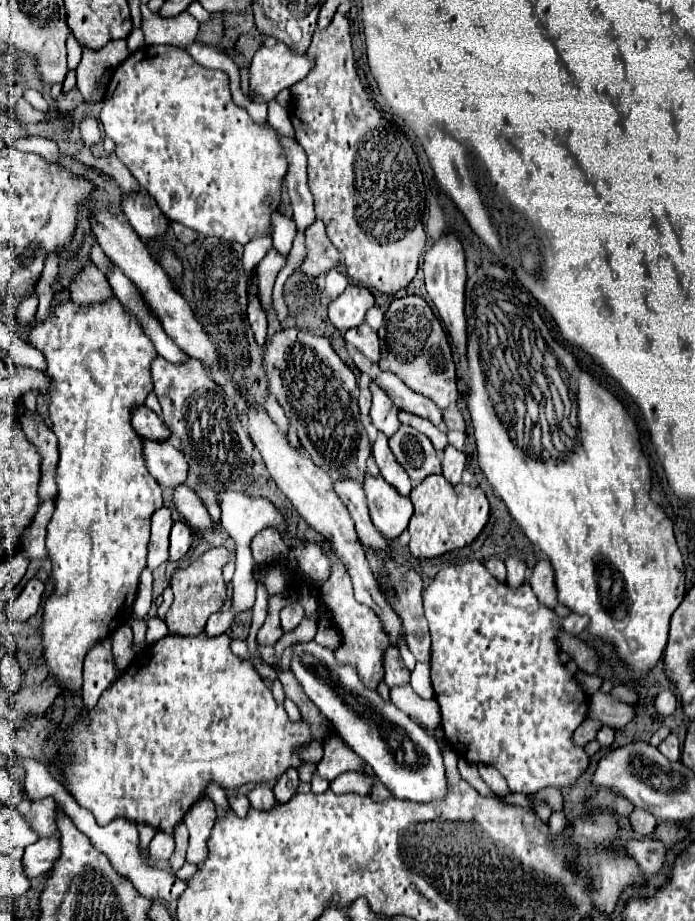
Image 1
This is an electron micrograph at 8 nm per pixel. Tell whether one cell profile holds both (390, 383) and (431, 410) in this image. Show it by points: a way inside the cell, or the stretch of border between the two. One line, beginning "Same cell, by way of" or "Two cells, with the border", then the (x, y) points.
Same cell, by way of (411, 401)

